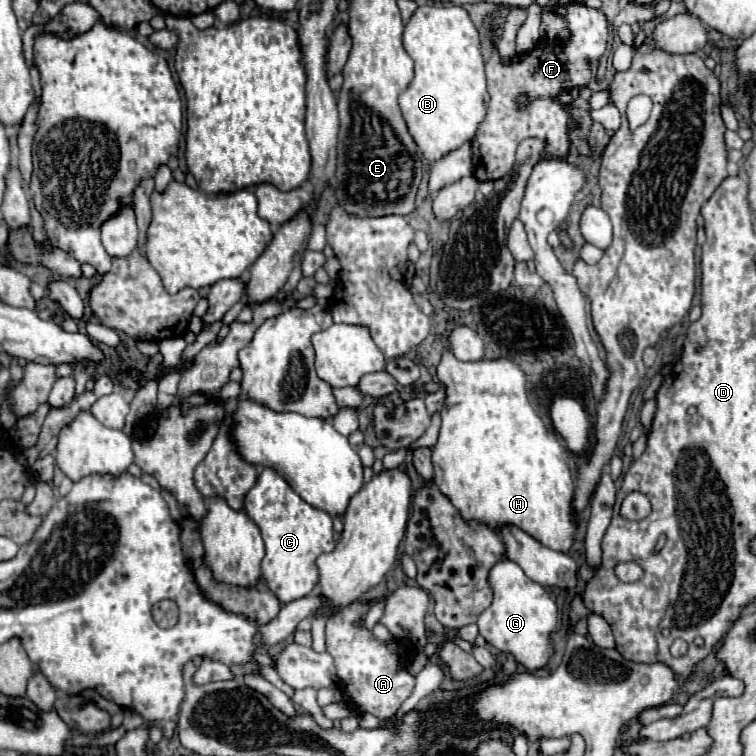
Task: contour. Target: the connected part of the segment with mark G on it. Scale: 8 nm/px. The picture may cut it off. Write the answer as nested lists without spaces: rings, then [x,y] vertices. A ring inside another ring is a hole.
[[[502,559],[488,573],[488,583],[492,587],[492,605],[478,617],[480,635],[498,651],[512,653],[518,663],[522,663],[528,671],[542,669],[552,657],[550,633],[558,623],[558,607],[552,601],[546,587],[528,579],[516,563],[510,559]]]

